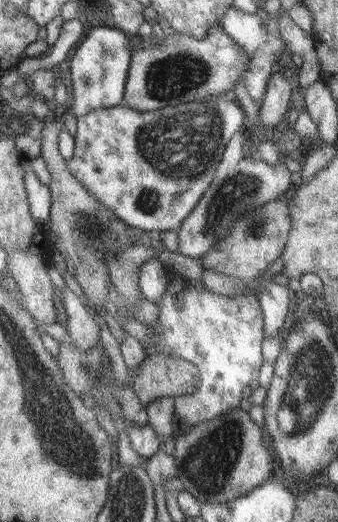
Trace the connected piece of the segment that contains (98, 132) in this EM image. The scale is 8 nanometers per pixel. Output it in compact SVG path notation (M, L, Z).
M226 94L144 112L130 109L124 104L116 104L112 108L96 108L85 116L77 116L73 119L77 120L77 131L74 154L70 159L65 159L68 171L78 182L87 187L88 191L91 191L97 197L97 200L100 200L110 211L113 211L116 214L116 219L120 219L120 221L137 231L153 235L163 231L177 231L180 229L183 219L186 219L186 216L192 213L193 206L201 200L207 187L212 183L212 175L214 175L214 171L216 171L218 163L222 159L222 153L224 153L226 144L234 137L234 133L238 133L242 126L247 125L247 116L244 110L242 110L242 106L232 95Z

